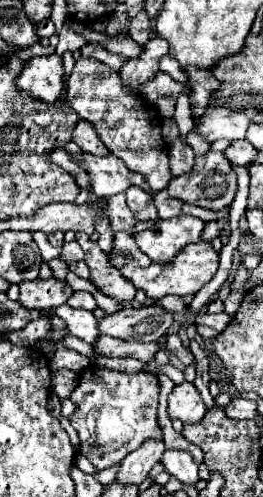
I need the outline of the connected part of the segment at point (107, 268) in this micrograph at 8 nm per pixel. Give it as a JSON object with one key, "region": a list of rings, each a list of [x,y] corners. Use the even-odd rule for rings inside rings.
{"region":[[[76,233],[76,243],[80,243],[80,247],[86,251],[86,265],[90,267],[90,283],[98,291],[102,291],[106,297],[110,297],[118,303],[132,301],[136,295],[132,281],[122,277],[106,261],[106,253],[98,247],[98,243],[90,241],[90,237],[86,237],[84,233]]]}

